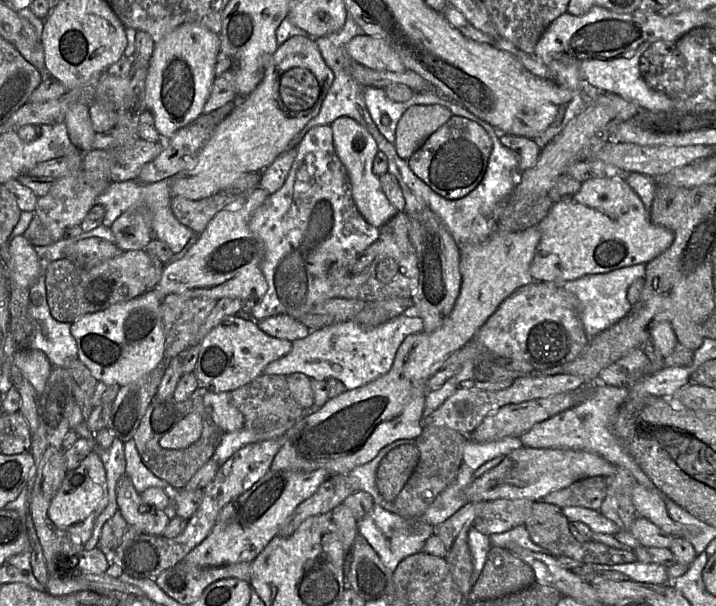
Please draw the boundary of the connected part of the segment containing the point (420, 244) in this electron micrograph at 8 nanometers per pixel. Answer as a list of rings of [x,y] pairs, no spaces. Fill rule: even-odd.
[[[427,207],[409,218],[409,237],[416,251],[419,270],[418,287],[412,299],[423,320],[423,331],[431,332],[448,318],[459,296],[462,283],[460,250],[444,223]]]

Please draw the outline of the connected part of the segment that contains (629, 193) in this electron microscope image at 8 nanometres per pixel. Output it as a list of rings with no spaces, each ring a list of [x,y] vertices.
[[[622,176],[582,182],[574,196],[553,204],[537,226],[540,241],[529,271],[534,281],[549,283],[563,283],[585,275],[607,273],[636,264],[645,265],[668,249],[674,240],[671,230],[651,222],[649,211]]]

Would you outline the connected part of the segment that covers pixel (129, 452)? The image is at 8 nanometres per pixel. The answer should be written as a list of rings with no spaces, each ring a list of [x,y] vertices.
[[[133,439],[124,444],[124,452],[126,475],[139,494],[151,487],[162,488],[166,492],[171,490],[171,486],[165,480],[156,477],[143,464]]]

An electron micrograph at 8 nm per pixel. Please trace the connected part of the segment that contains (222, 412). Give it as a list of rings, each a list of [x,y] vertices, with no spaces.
[[[206,392],[203,403],[206,413],[225,433],[244,428],[243,414],[234,405],[231,392]]]

